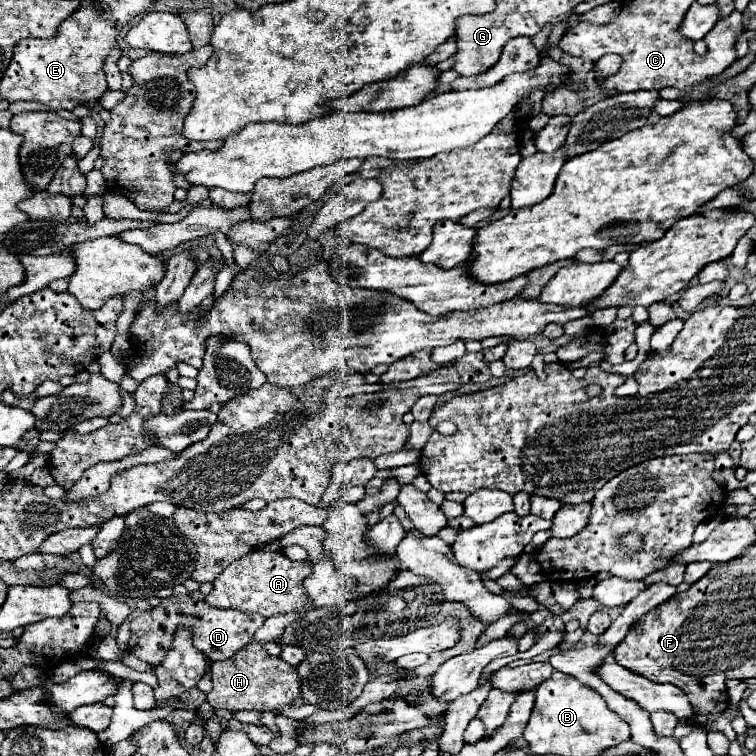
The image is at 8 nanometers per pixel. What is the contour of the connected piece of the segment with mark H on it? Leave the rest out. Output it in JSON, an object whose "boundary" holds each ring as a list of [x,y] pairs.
{"boundary":[[[249,643],[227,661],[215,661],[211,665],[211,681],[213,689],[207,695],[209,705],[213,709],[229,709],[229,711],[243,711],[243,709],[271,711],[279,705],[293,703],[299,697],[301,687],[295,667],[289,667],[279,657],[267,655],[263,645],[259,643]]]}

